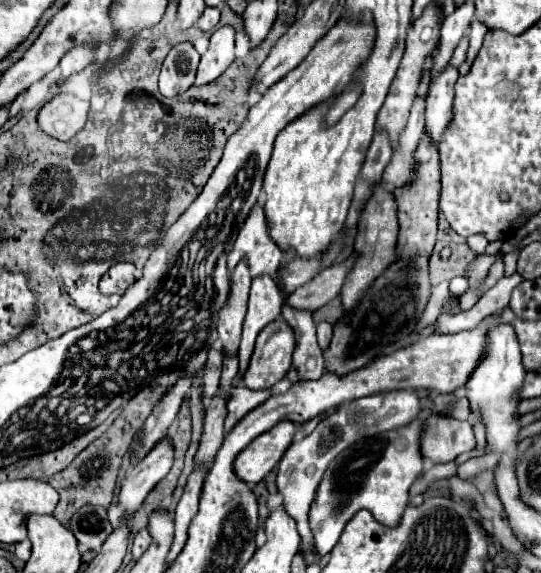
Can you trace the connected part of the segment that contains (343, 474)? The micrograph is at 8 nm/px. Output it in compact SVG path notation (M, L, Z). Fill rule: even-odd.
M416 419L400 431L366 437L348 447L348 451L342 451L342 455L338 455L328 465L328 471L324 473L318 487L318 497L308 515L310 529L314 533L314 545L320 555L332 551L340 539L344 523L348 523L348 519L352 519L352 515L360 509L368 509L384 525L396 525L400 521L400 515L408 505L408 489L424 469L424 457L420 449L424 427L426 421Z

